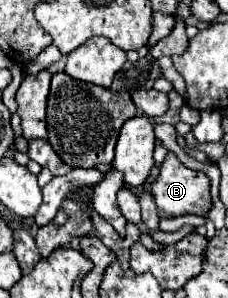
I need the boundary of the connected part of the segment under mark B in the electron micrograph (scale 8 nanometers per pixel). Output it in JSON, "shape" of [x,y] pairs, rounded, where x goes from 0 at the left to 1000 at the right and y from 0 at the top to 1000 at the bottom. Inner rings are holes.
{"shape":[[[763,513],[728,520],[728,534],[711,547],[711,567],[702,567],[702,594],[658,628],[658,648],[675,654],[702,735],[781,728],[781,721],[904,721],[930,695],[921,601],[904,594],[904,581],[825,567]]]}

